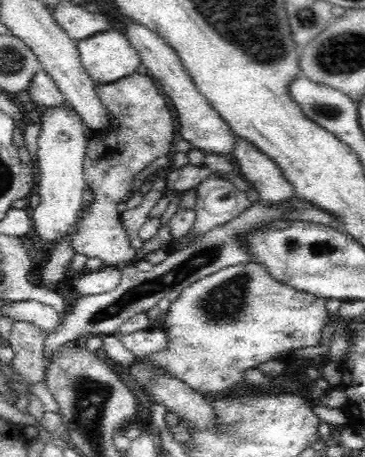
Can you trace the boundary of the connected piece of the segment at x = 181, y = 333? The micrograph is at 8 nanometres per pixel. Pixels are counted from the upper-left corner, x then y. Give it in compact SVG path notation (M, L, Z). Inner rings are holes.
M254 261L247 264L238 264L237 266L228 266L222 270L218 270L218 272L214 272L214 274L210 274L210 276L206 276L206 278L202 278L202 280L193 282L190 286L186 286L184 290L179 292L178 298L171 302L168 312L162 314L160 317L162 320L159 326L166 332L166 335L168 335L168 346L166 346L166 350L158 350L158 352L154 352L154 354L150 355L146 354L146 356L136 356L134 357L134 361L136 361L138 365L144 365L144 367L152 369L154 373L168 373L168 375L172 375L176 377L176 379L184 381L191 389L194 389L194 391L206 397L210 395L227 395L234 391L250 390L242 374L246 368L257 368L258 364L268 360L282 360L278 356L288 349L306 348L307 346L320 344L319 340L321 339L324 326L329 322L329 313L326 309L325 300L321 300L314 296L314 294L293 289L275 278L272 278L272 275L268 273L263 266Z

